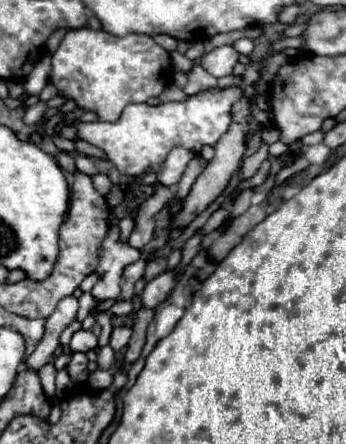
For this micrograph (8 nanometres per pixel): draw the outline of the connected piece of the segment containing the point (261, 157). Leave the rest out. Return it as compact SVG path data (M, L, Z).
M261 145L261 149L257 151L257 153L253 153L253 155L249 155L249 157L245 157L243 159L243 175L241 175L241 179L249 179L249 177L253 177L257 171L259 171L259 167L261 167L261 163L267 159L267 145Z

